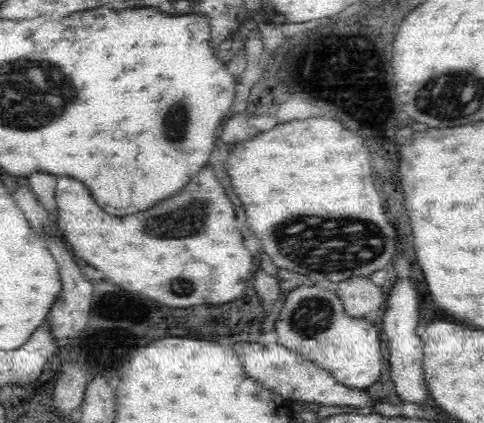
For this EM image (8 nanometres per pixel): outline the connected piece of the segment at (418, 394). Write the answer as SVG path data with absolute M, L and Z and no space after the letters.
M399 278L397 282L393 282L391 296L389 300L386 300L386 309L381 324L381 329L388 342L390 379L393 382L395 393L403 403L425 406L430 392L423 366L423 342L416 331L418 322L419 294L415 290L415 284L409 278Z

